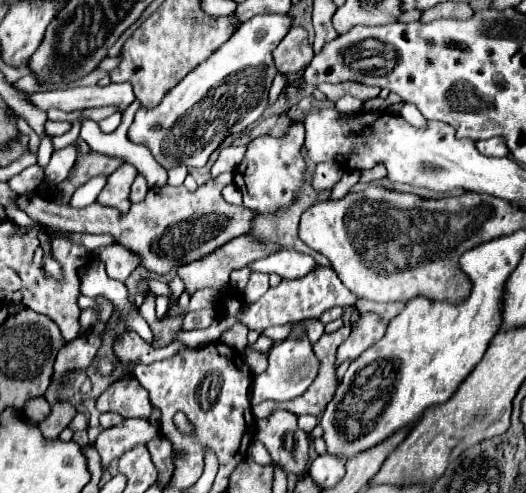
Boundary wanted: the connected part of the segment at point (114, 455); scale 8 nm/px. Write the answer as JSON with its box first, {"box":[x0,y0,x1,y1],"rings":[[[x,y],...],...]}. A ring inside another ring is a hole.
{"box":[96,418,158,468],"rings":[[[128,418],[118,426],[102,430],[96,440],[96,448],[102,456],[102,466],[108,468],[112,460],[118,460],[120,454],[126,454],[128,450],[132,450],[132,446],[148,444],[156,436],[158,428],[140,418]]]}

